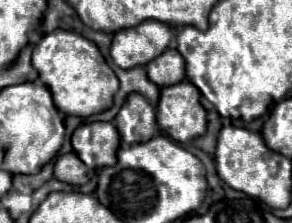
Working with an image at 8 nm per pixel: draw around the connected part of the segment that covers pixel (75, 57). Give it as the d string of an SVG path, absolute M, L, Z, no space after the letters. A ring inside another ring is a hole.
M54 30L46 34L32 52L32 66L38 70L40 80L50 88L58 110L68 116L86 118L100 114L112 106L114 94L118 92L118 78L106 64L98 46L76 32Z

